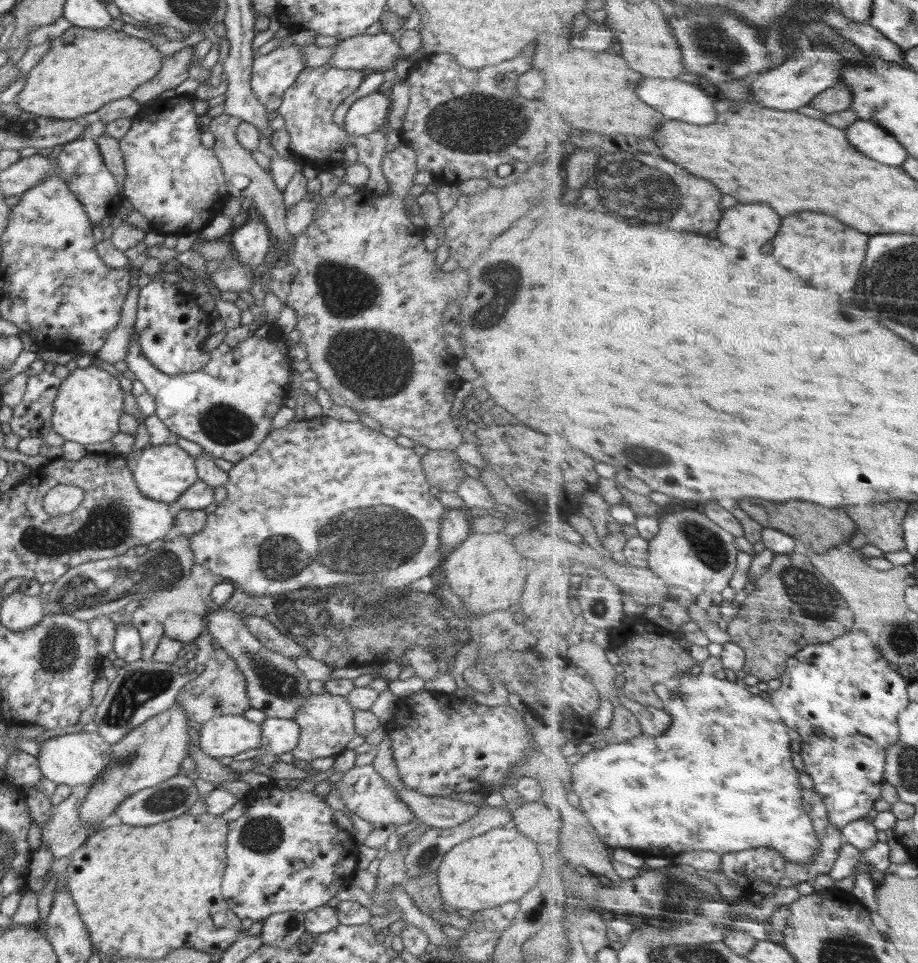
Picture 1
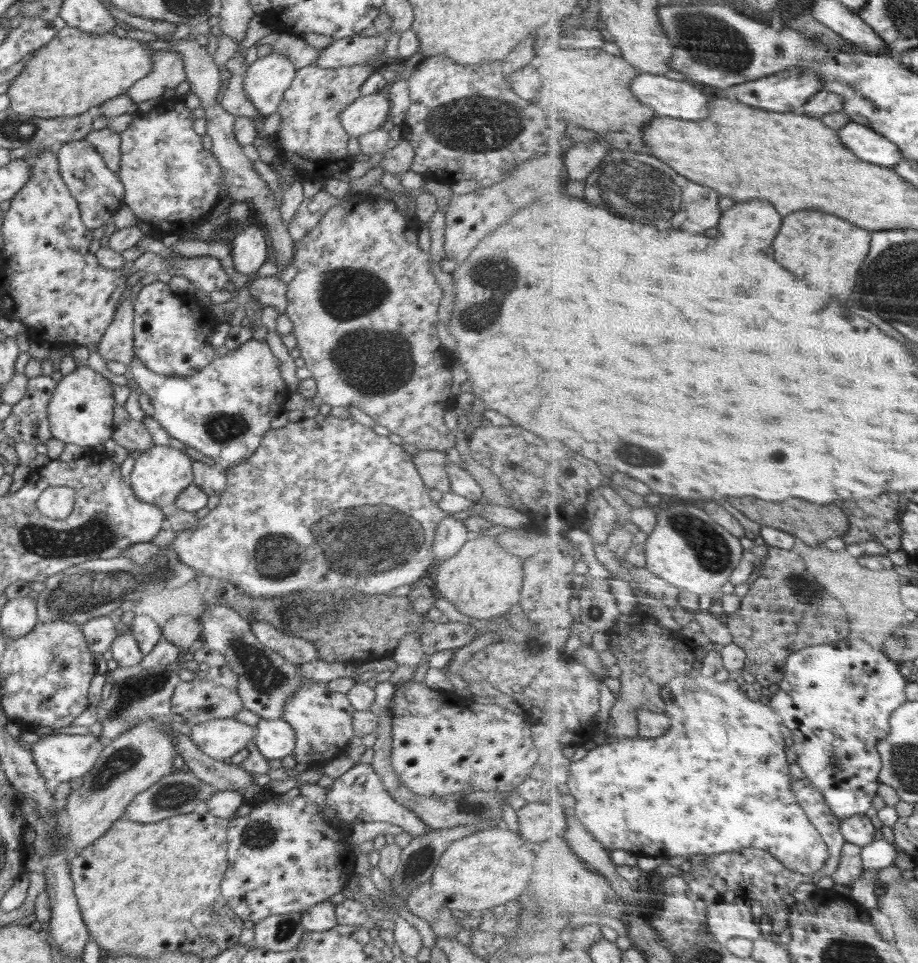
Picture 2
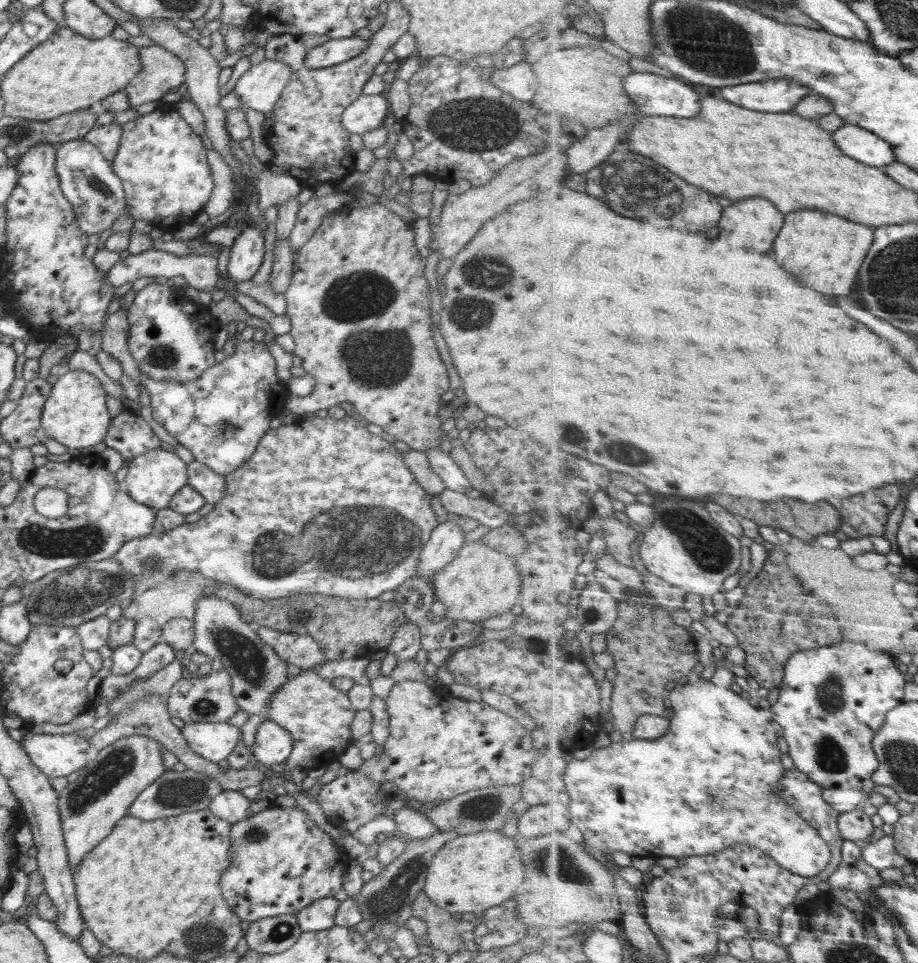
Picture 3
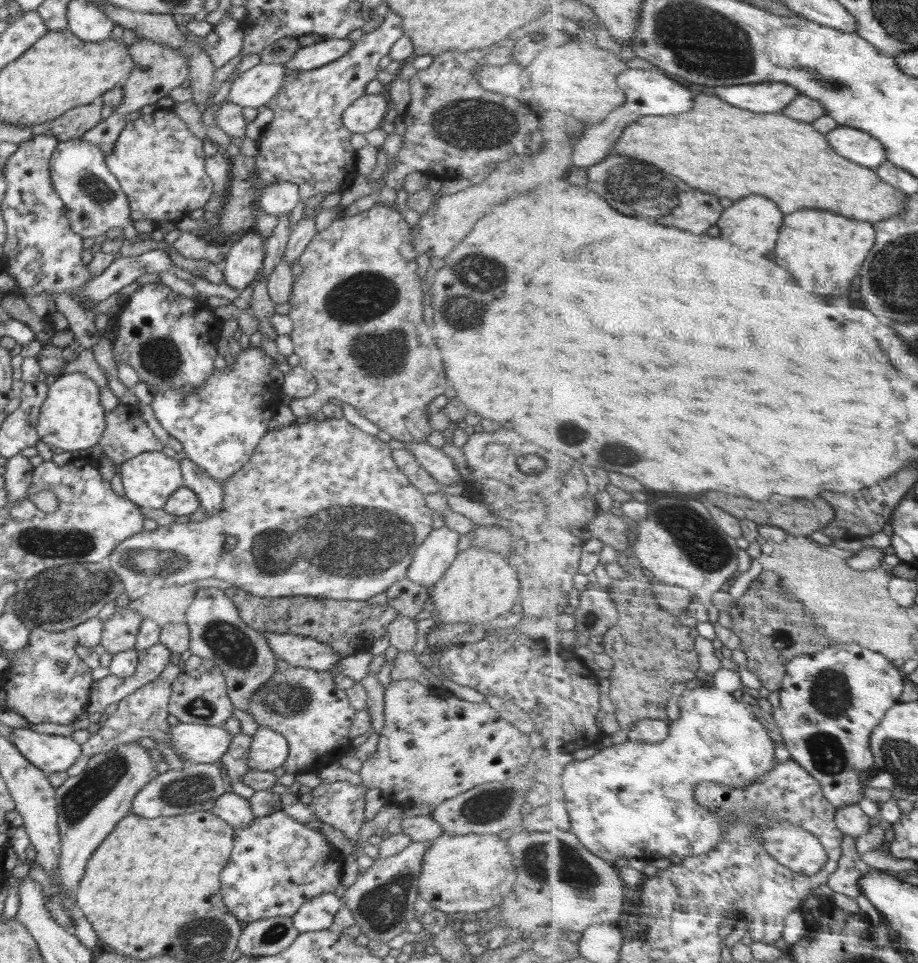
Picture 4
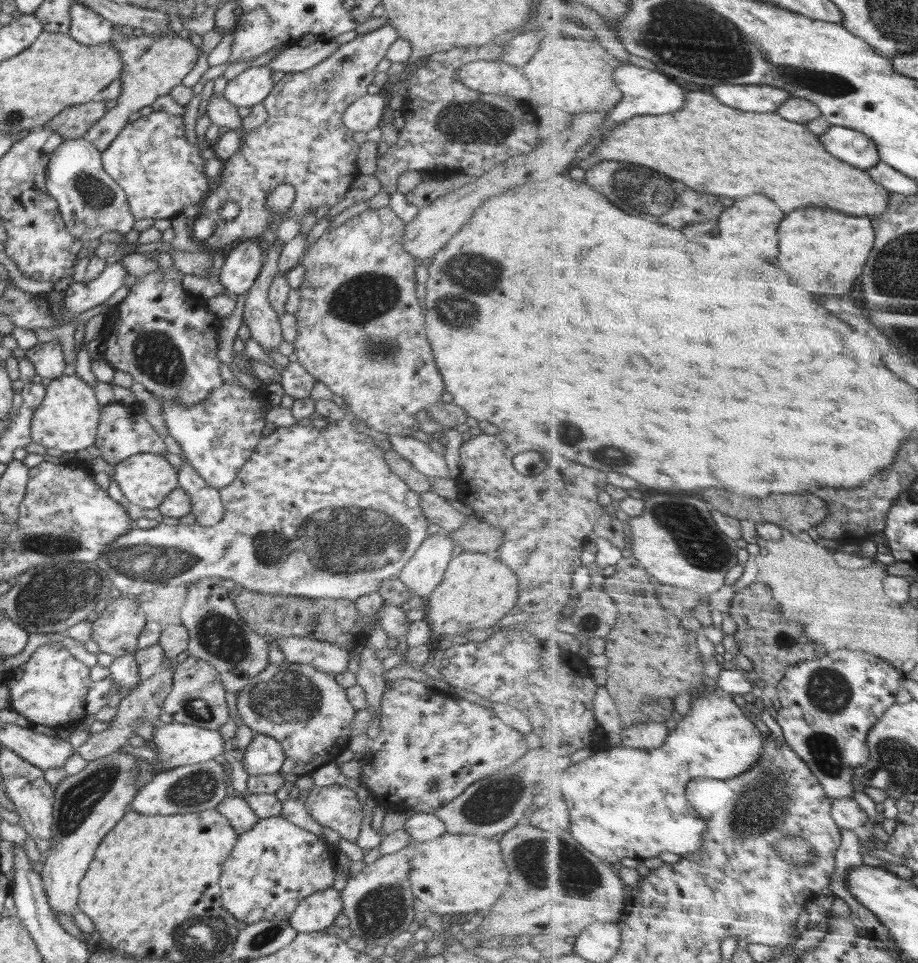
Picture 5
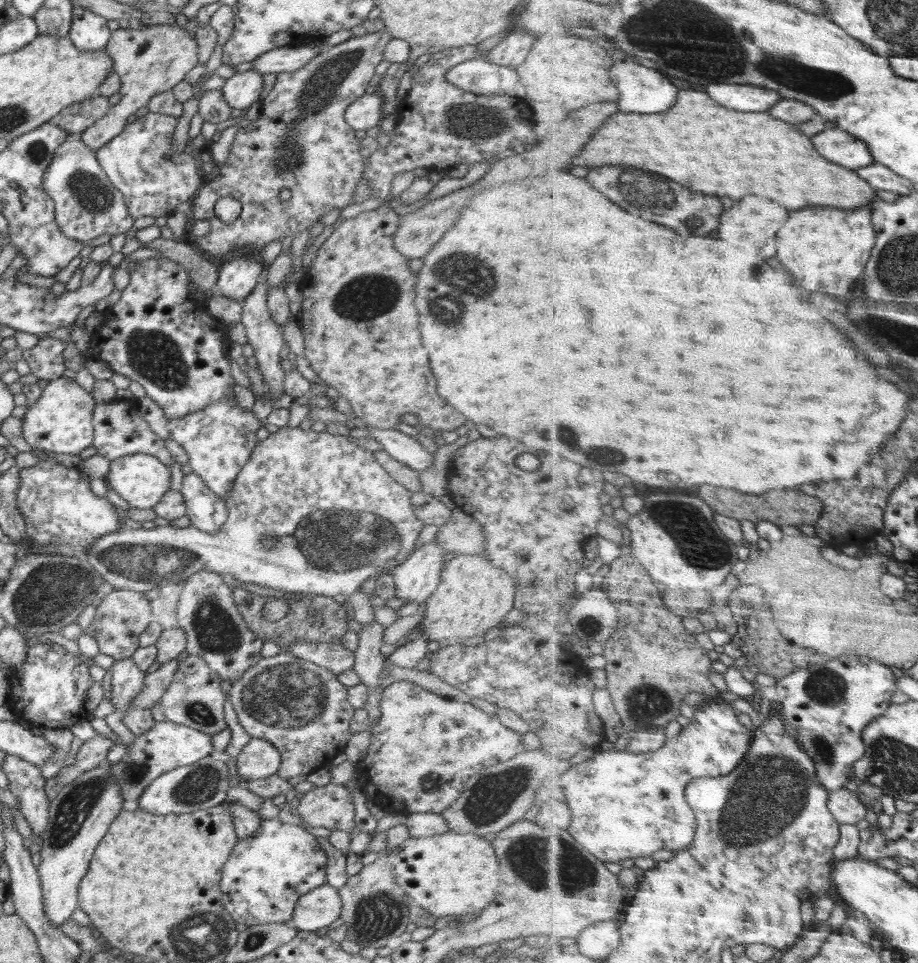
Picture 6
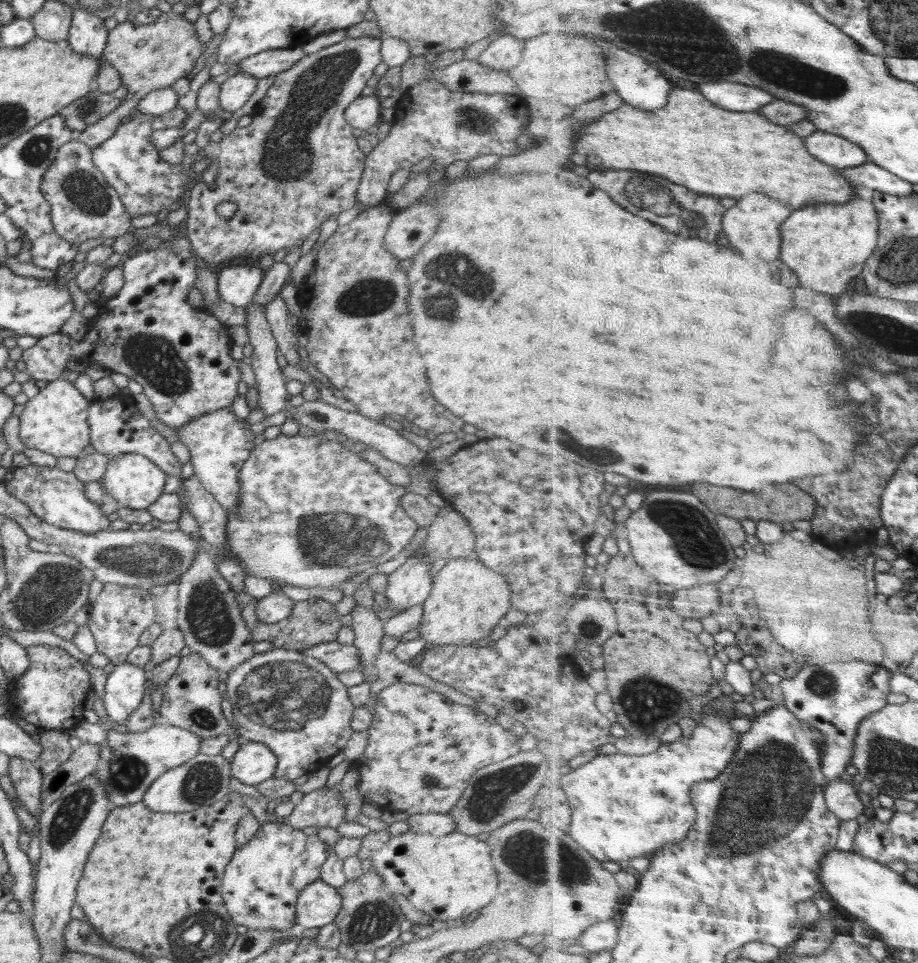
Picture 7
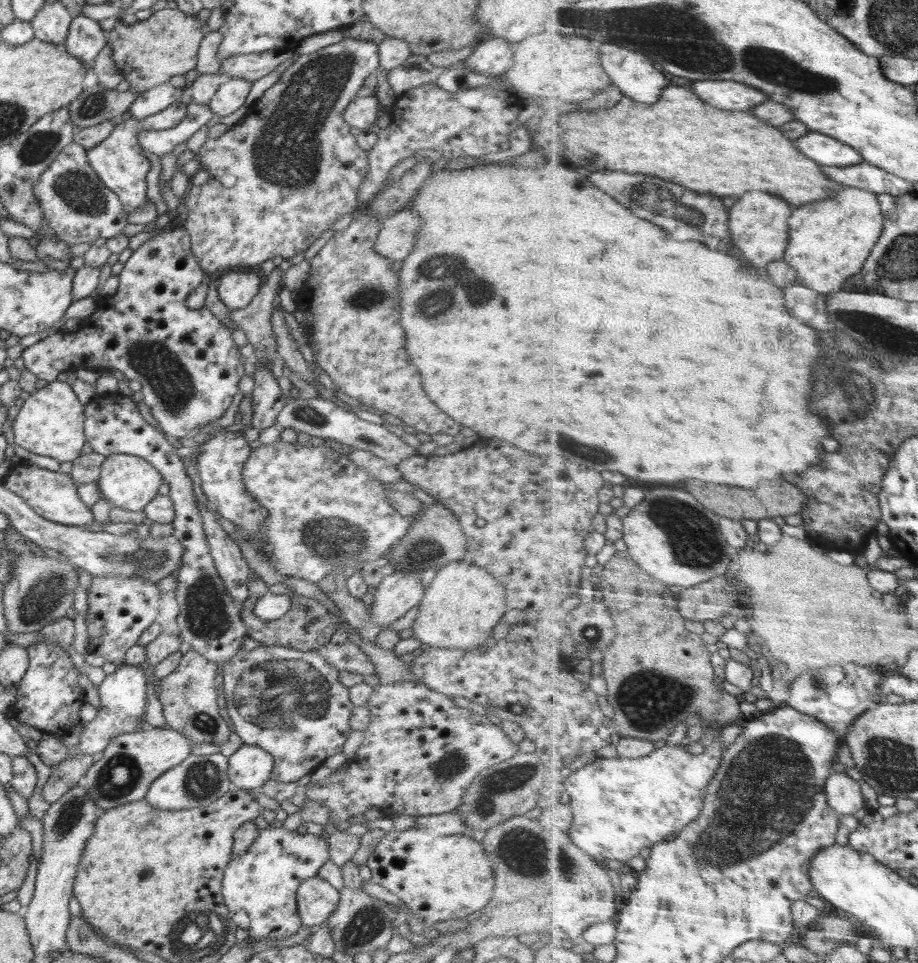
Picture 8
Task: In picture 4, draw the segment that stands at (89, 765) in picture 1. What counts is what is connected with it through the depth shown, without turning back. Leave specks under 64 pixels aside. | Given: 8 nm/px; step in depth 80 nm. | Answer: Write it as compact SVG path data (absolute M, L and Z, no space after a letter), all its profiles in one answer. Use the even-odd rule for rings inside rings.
M30 728L13 729L9 739L28 762L45 774L67 772L83 753L72 736L42 734Z

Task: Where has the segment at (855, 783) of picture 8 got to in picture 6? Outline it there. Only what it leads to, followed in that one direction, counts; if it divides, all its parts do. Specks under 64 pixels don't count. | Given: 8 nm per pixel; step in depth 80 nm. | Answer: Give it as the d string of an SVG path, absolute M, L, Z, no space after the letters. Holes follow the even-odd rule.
M847 789L831 792L829 806L841 825L856 825L868 816L868 808L862 795L853 794Z

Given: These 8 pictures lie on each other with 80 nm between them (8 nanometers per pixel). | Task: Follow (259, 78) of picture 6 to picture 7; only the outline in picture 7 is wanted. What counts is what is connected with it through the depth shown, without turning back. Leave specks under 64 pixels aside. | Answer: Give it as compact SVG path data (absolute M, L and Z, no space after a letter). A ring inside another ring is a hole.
M246 72L237 73L220 85L219 104L221 110L235 112L242 108L252 96L258 85L258 79Z

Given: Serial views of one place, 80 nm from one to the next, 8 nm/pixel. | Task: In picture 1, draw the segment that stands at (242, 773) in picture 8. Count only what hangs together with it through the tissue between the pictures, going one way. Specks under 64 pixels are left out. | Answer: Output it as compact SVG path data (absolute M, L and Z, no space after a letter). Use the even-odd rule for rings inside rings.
M270 718L261 723L261 747L270 754L291 752L299 741L300 729L293 719Z

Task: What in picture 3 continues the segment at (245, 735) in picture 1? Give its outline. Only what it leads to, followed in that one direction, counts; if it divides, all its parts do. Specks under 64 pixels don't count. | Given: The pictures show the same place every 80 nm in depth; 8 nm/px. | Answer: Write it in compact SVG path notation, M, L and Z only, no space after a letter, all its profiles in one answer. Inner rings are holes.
M227 722L179 724L189 747L206 761L225 764L228 755L240 742L240 727Z

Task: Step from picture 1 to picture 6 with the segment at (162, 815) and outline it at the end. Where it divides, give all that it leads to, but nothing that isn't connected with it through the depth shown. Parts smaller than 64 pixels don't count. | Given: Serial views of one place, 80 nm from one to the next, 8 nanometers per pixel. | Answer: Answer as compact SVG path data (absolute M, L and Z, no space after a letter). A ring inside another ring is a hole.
M208 755L198 762L174 768L154 780L138 799L138 808L150 814L187 814L225 802L229 787L229 768L223 756Z

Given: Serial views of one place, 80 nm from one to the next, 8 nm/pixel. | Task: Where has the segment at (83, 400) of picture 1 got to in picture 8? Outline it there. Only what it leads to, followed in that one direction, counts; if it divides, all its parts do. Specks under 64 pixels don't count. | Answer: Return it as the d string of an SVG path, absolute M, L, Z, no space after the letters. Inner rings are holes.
M52 381L46 387L36 389L24 401L12 424L14 444L40 454L50 456L59 463L75 461L82 454L82 446L86 444L84 435L83 404L78 400L74 389L66 381Z

